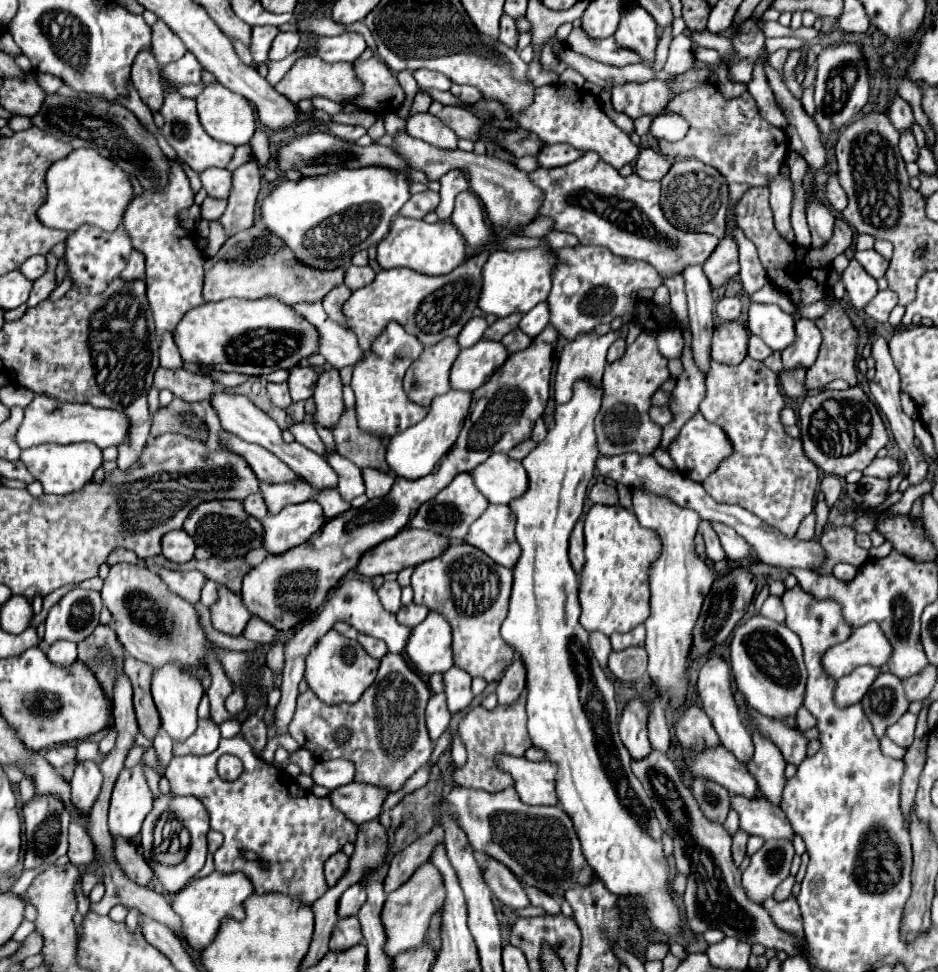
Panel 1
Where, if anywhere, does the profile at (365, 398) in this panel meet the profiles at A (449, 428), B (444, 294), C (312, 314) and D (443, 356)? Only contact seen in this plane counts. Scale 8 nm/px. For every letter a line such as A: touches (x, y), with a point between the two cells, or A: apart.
A: touches (412, 425)
B: touches (403, 329)
C: touches (359, 359)
D: touches (403, 388)

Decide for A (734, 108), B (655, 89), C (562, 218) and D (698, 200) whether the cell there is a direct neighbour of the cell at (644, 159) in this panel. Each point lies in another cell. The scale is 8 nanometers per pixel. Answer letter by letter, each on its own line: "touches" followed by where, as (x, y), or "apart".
A: touches (663, 154)
B: apart
C: touches (646, 179)
D: touches (667, 171)

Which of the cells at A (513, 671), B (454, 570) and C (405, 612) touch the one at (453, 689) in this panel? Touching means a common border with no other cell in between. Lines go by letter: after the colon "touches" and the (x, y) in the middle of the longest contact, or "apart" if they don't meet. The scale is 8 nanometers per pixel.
A: apart
B: touches (464, 670)
C: apart

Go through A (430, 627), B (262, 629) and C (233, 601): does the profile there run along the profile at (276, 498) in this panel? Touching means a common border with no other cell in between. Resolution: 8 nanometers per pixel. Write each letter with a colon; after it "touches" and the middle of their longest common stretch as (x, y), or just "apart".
A: apart
B: apart
C: apart

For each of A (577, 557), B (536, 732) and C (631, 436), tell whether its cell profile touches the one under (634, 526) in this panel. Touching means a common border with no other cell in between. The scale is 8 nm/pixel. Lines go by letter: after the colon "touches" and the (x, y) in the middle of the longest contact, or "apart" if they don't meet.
A: touches (584, 548)
B: touches (580, 608)
C: apart

